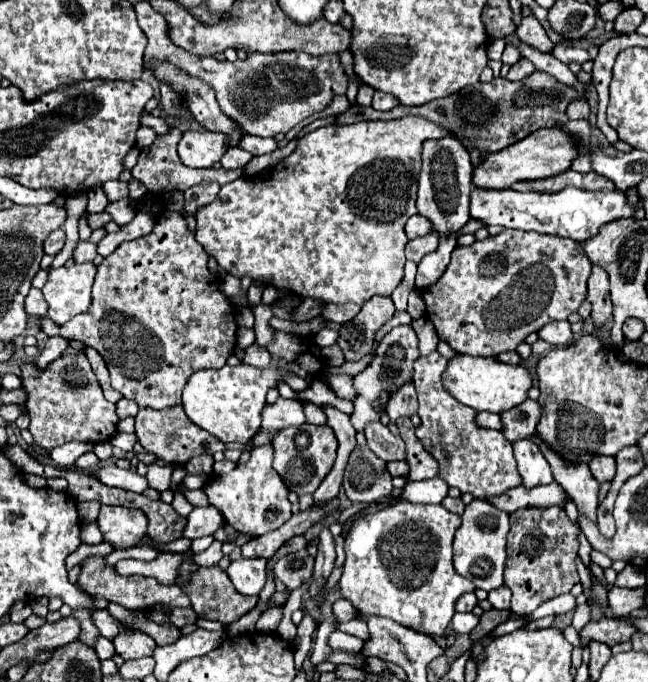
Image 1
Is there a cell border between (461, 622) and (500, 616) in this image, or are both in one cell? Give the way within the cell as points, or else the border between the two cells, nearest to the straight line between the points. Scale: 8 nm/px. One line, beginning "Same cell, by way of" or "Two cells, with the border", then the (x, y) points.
Two cells, with the border (470, 634), (471, 631), (473, 631), (473, 629), (479, 624), (480, 616)

